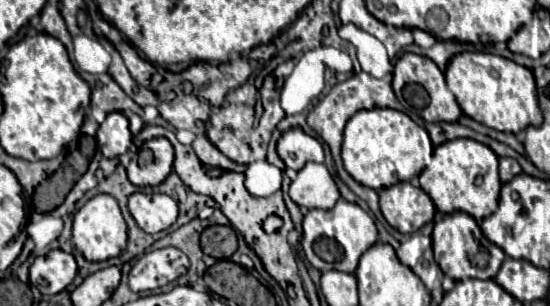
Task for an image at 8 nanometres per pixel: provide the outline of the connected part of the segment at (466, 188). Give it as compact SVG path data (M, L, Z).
M448 140L434 148L432 162L420 172L420 188L428 192L440 212L466 212L480 222L498 206L498 194L502 188L498 174L498 156L476 140Z

